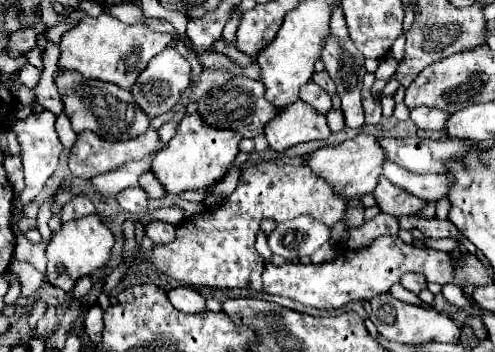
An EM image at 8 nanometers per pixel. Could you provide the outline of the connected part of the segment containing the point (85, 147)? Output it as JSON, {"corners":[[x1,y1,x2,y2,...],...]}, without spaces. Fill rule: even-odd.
{"corners":[[148,129,146,133,142,133,140,137,136,139,128,139,128,141,104,141,102,137,98,137,96,133,80,133,78,135,78,141,74,145,74,149,70,151,70,161,68,161,68,167,72,171,74,177,96,177,96,175,102,175,106,171,112,171,116,167,120,167,122,163,126,161,138,161,138,159,144,159,156,151,162,149,162,143,160,143,160,135,156,129]]}

